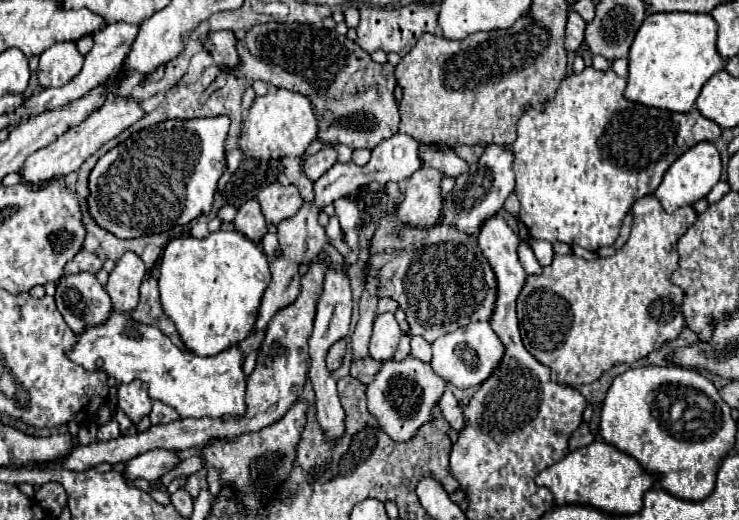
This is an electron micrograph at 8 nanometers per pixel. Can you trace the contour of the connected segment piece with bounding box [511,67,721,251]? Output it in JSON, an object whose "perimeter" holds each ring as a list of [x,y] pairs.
{"perimeter":[[[585,67],[585,71],[573,73],[573,75],[565,77],[561,81],[555,97],[549,99],[541,111],[535,109],[535,107],[531,107],[531,105],[525,107],[525,113],[521,115],[521,119],[517,123],[517,139],[513,141],[511,149],[513,149],[513,155],[515,155],[515,163],[513,163],[515,181],[517,181],[515,193],[517,193],[519,203],[521,203],[521,221],[527,225],[527,229],[529,229],[529,233],[531,233],[533,239],[545,239],[549,243],[563,241],[567,245],[573,245],[575,243],[575,245],[585,247],[589,251],[599,249],[599,247],[605,247],[605,245],[613,245],[615,239],[619,237],[619,231],[621,231],[621,225],[623,225],[625,215],[631,211],[633,201],[637,197],[651,195],[661,185],[663,175],[669,169],[669,165],[679,155],[683,155],[687,149],[691,149],[695,143],[701,143],[701,141],[715,141],[721,135],[721,127],[717,123],[713,123],[711,119],[703,117],[697,109],[691,109],[689,113],[671,113],[671,111],[663,111],[663,109],[655,109],[655,107],[645,107],[645,105],[627,101],[623,97],[625,85],[627,85],[627,79],[625,77],[619,77],[613,69],[597,71],[593,67]]]}

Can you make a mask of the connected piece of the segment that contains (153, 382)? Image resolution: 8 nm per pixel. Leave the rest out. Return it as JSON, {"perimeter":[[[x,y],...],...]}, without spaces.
{"perimeter":[[[111,311],[107,321],[101,325],[87,325],[81,333],[77,333],[75,345],[67,351],[67,357],[81,365],[85,371],[105,371],[109,377],[113,377],[117,383],[131,383],[135,379],[141,379],[147,385],[149,397],[159,399],[167,405],[171,405],[181,417],[223,417],[223,415],[241,415],[245,411],[245,377],[243,377],[243,359],[253,349],[259,349],[265,339],[265,331],[251,333],[243,343],[233,345],[231,349],[215,355],[215,357],[199,357],[191,351],[181,351],[171,343],[167,335],[163,335],[157,327],[143,325],[135,321],[129,313],[123,311]]]}

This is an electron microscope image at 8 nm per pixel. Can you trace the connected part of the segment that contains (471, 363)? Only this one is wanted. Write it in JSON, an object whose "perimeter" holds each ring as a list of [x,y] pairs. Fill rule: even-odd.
{"perimeter":[[[477,321],[439,337],[433,343],[431,367],[435,369],[437,375],[441,375],[447,383],[455,387],[473,387],[473,385],[481,385],[493,375],[493,371],[501,365],[503,355],[505,355],[505,345],[491,329],[491,325],[487,321],[485,323]]]}

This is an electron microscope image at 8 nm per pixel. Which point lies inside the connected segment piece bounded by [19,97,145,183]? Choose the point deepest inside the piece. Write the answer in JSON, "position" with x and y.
{"position":[66,153]}

